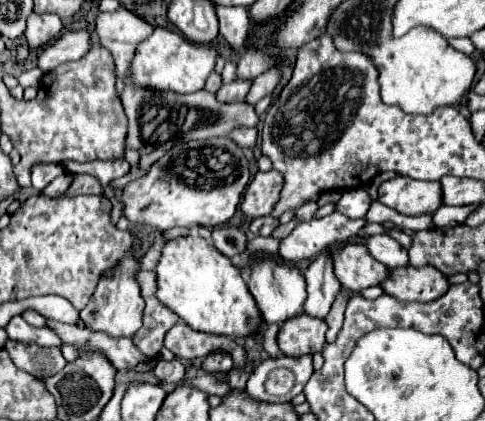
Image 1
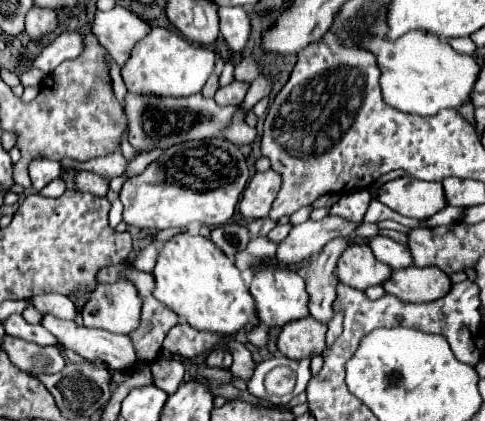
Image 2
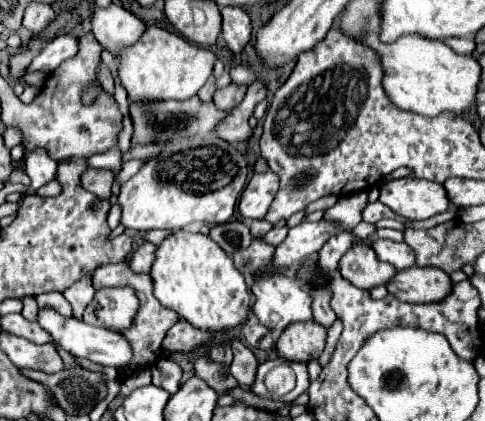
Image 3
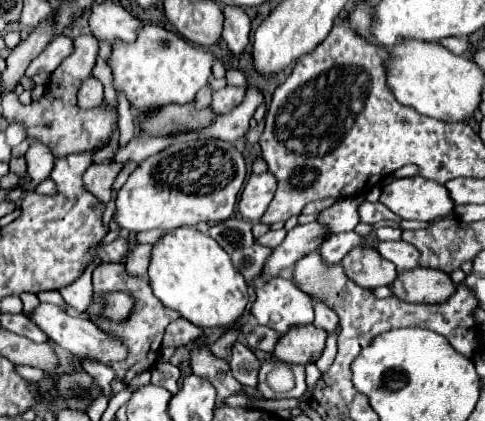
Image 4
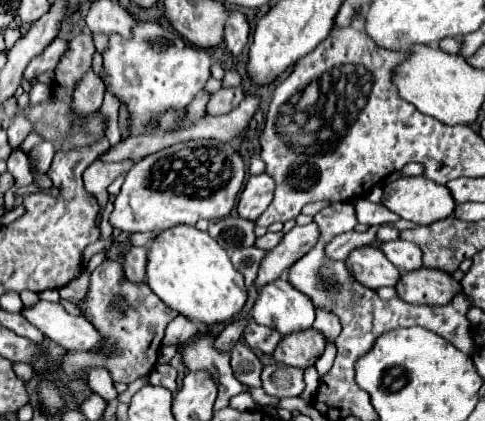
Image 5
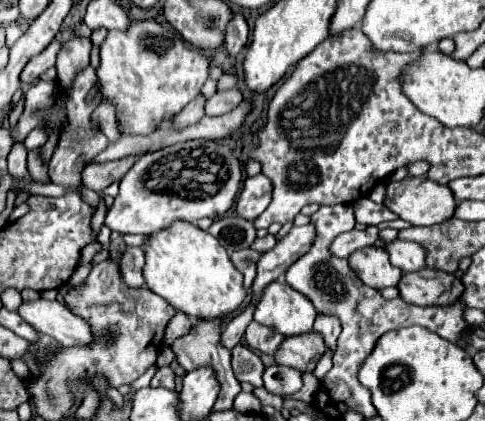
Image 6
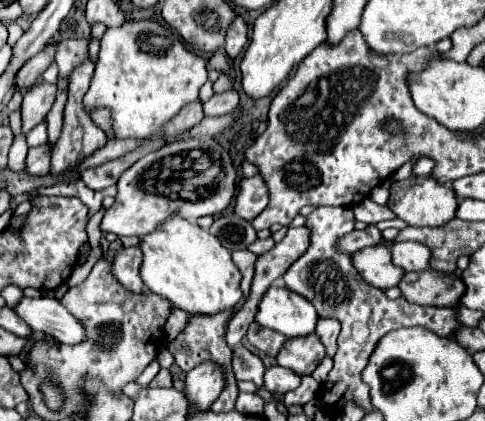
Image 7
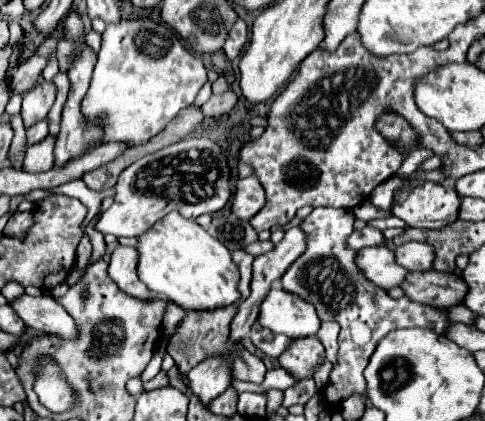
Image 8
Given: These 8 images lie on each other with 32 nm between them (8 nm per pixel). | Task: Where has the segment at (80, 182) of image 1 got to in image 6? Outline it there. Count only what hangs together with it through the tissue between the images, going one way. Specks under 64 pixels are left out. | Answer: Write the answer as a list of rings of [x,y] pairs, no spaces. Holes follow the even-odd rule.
[[[126,156],[118,162],[86,166],[84,168],[84,186],[94,190],[94,192],[102,192],[104,188],[108,188],[116,180],[120,180],[130,170],[130,166],[134,162],[136,162],[136,156]]]

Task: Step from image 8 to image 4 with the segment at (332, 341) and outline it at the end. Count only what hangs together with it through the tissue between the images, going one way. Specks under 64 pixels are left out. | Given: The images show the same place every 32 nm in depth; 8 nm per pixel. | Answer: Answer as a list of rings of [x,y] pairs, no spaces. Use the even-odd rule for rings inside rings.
[[[316,302],[314,312],[316,312],[316,320],[314,320],[316,328],[322,328],[326,334],[332,334],[338,330],[338,316],[328,306],[324,306],[322,302]]]

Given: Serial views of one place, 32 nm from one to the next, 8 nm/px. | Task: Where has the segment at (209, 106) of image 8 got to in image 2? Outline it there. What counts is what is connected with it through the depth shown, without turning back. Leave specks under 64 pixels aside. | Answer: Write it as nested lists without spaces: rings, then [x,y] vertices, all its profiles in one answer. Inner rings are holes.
[[[232,82],[232,84],[224,86],[224,88],[218,88],[214,100],[220,106],[238,106],[244,100],[246,90],[248,90],[248,84],[244,84],[244,82]]]

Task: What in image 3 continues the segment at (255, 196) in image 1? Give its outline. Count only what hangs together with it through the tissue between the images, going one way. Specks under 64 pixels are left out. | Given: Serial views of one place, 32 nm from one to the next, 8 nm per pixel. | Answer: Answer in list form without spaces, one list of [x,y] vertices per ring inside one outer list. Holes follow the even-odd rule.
[[[274,172],[254,174],[246,184],[238,210],[248,220],[262,220],[278,192],[278,176]]]

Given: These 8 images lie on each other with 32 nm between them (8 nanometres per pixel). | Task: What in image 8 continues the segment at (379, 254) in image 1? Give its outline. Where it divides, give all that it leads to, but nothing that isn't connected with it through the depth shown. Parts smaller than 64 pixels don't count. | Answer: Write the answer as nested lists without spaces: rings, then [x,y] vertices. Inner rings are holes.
[[[406,242],[398,248],[394,248],[398,264],[408,268],[410,272],[420,272],[420,270],[430,270],[432,262],[436,258],[434,250],[426,242]]]

